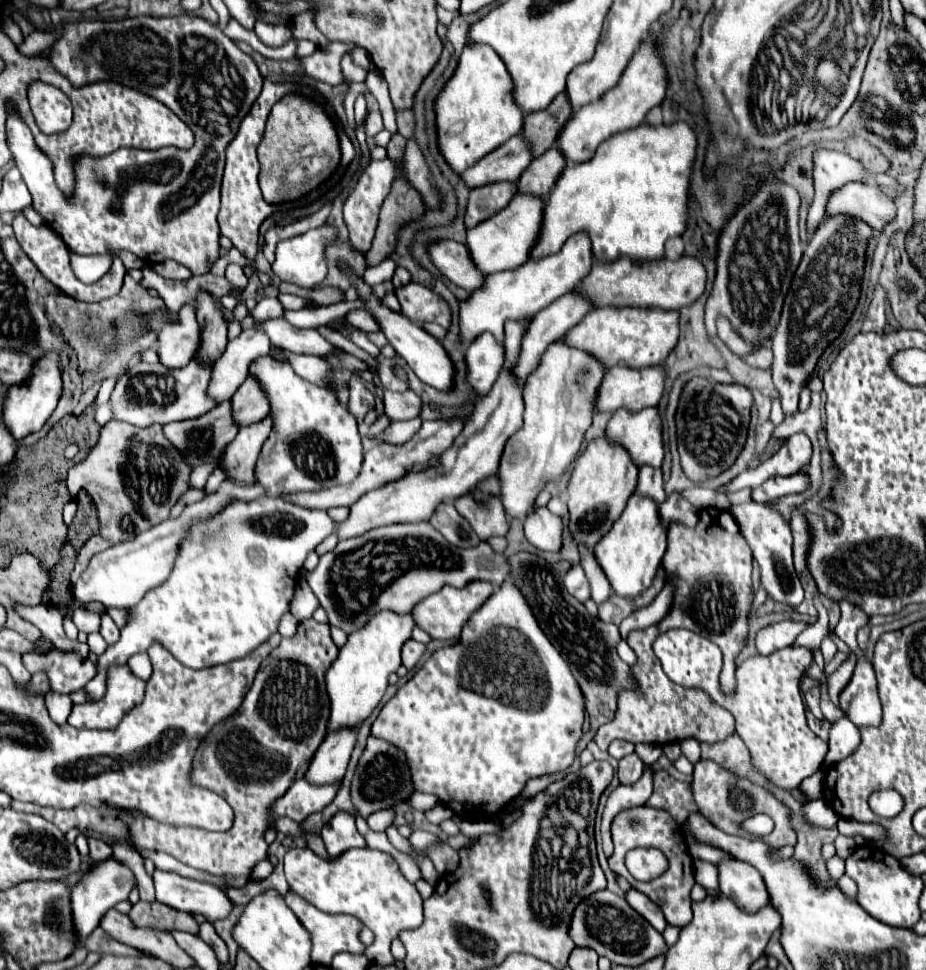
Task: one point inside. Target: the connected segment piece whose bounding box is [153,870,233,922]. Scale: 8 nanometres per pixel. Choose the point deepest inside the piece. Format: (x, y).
(186, 894)

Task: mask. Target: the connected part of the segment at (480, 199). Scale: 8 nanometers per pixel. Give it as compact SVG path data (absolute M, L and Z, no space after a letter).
M495 182L481 188L473 188L465 214L467 228L473 228L479 222L501 212L511 202L515 192L517 192L515 182Z

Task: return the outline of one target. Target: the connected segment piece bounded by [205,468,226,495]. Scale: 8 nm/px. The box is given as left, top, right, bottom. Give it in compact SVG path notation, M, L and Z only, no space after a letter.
M216 468L210 475L209 478L207 479L206 485L205 485L205 493L207 494L212 494L217 490L219 487L220 483L223 482L226 479L225 474L223 473L222 470Z

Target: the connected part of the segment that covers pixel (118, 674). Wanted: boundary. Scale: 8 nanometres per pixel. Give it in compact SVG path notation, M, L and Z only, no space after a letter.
M109 666L107 670L107 692L99 702L91 702L91 704L77 704L73 706L73 712L69 716L69 724L73 728L95 728L95 730L113 730L117 728L117 724L121 722L121 718L135 708L135 704L139 704L143 700L145 694L145 682L139 680L131 668L125 666Z

